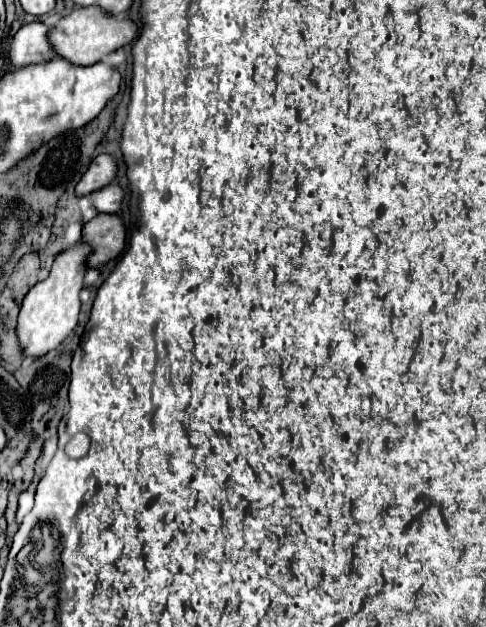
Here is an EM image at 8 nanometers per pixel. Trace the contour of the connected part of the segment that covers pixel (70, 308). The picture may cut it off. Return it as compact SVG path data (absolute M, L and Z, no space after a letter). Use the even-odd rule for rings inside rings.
M77 241L73 247L61 251L57 257L55 257L55 263L51 267L51 273L45 281L39 281L23 299L23 305L21 305L21 311L19 311L19 323L17 323L17 335L19 335L19 343L25 351L25 355L29 357L41 357L53 349L57 349L63 339L77 327L77 319L79 319L79 311L81 311L81 299L79 299L79 293L83 289L83 277L85 277L85 271L87 271L87 257L89 257L89 251L93 251L89 247L89 243L85 241Z

